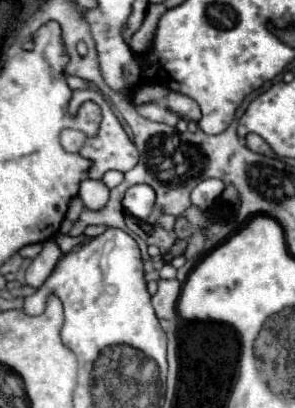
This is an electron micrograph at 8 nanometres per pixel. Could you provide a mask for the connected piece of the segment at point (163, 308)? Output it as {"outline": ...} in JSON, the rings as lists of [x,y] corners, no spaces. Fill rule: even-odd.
{"outline":[[[159,280],[159,290],[151,296],[157,318],[169,320],[177,316],[177,298],[181,294],[181,284],[177,280]]]}

